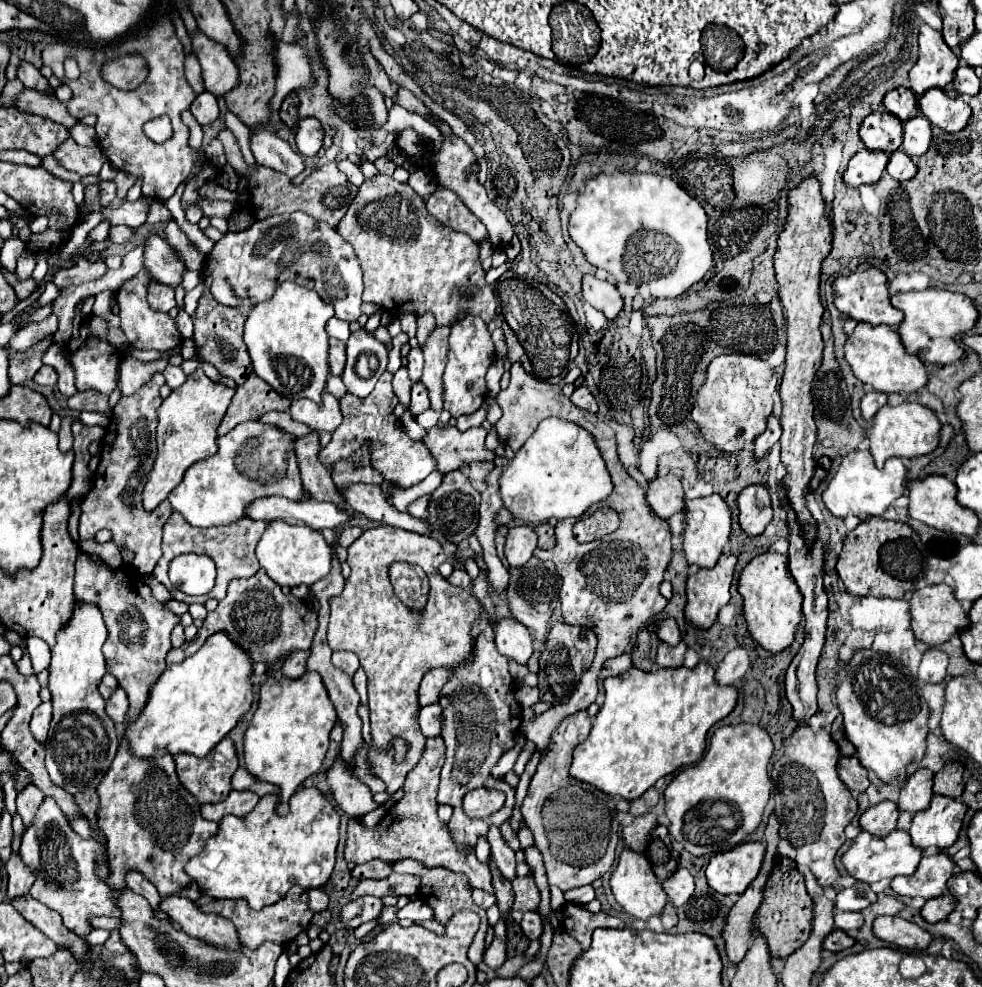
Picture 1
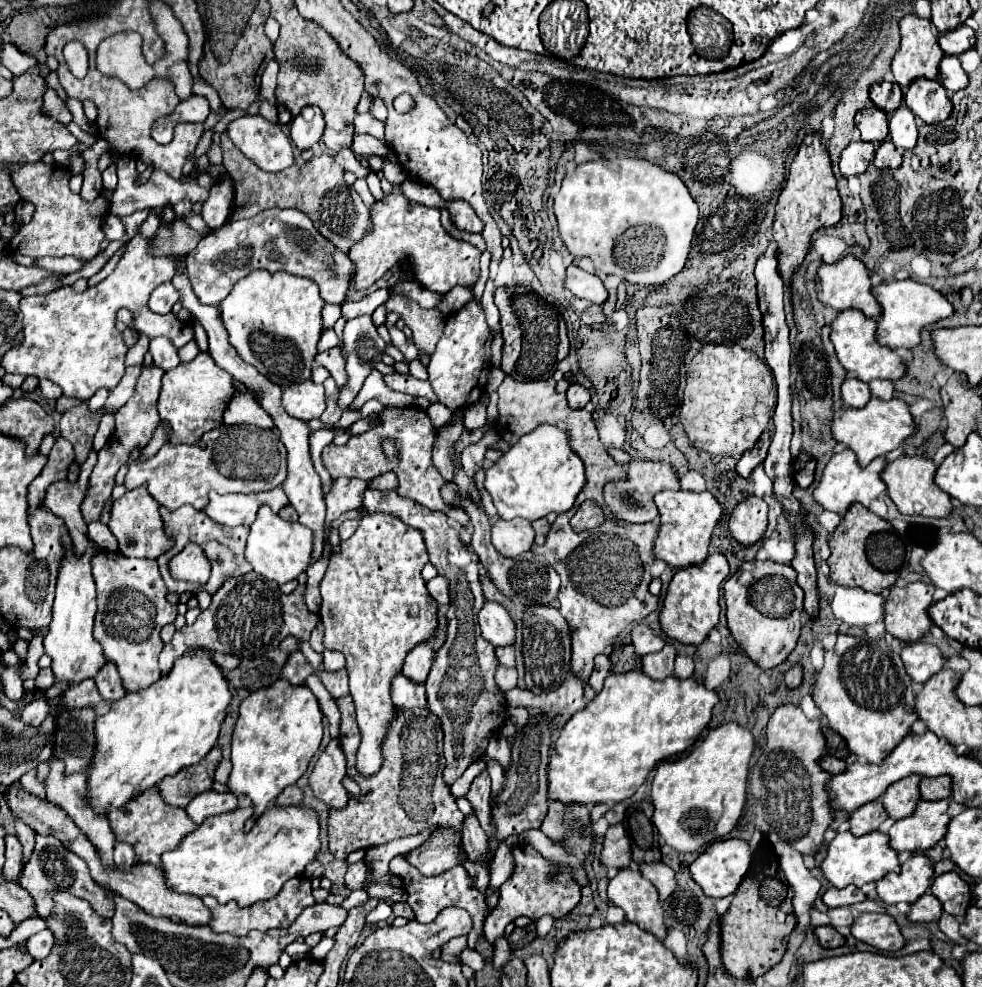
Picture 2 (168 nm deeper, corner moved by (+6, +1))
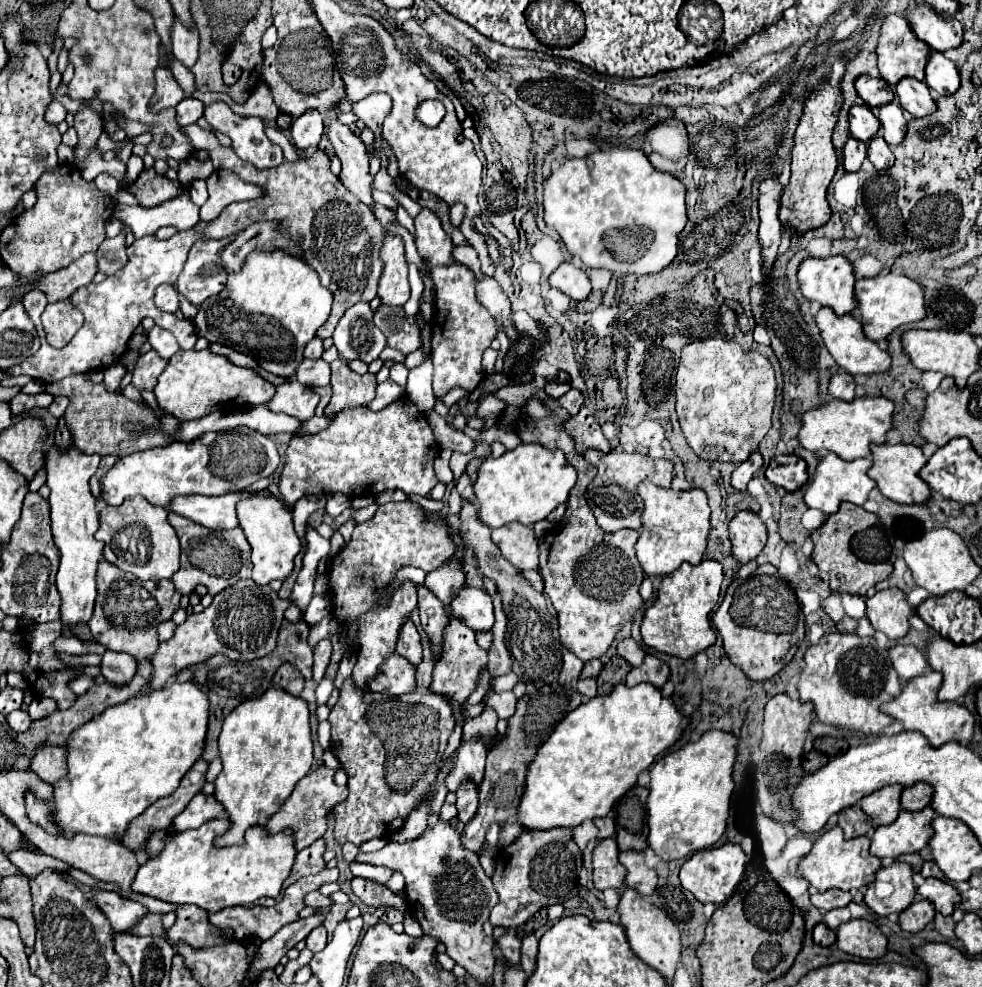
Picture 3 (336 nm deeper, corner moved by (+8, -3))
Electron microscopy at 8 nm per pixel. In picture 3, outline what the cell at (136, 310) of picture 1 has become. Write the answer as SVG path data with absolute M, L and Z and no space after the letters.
M184 230L184 232L176 232L170 240L156 240L154 236L144 236L140 240L134 240L134 244L128 248L128 262L124 268L120 268L116 274L108 276L104 282L100 284L87 284L82 286L70 296L70 302L74 304L74 308L78 308L84 314L84 324L82 328L76 332L72 340L63 348L52 348L46 342L42 324L40 324L40 314L44 312L47 306L47 298L42 292L34 290L28 292L22 298L22 304L30 316L30 320L36 326L36 332L40 336L40 350L26 358L22 363L12 366L4 372L11 376L30 376L34 380L40 380L44 384L50 382L58 382L66 376L76 376L76 374L86 374L92 370L104 370L108 366L112 366L114 362L120 360L120 356L126 352L128 340L134 332L134 328L138 324L128 324L128 316L142 316L142 318L152 318L158 326L170 330L180 348L182 350L190 350L194 348L194 342L198 340L196 330L192 330L192 322L190 320L178 320L174 314L162 312L154 306L154 290L160 284L174 284L176 278L182 272L182 266L186 262L186 254L190 250L190 246L198 240L198 236L192 230Z

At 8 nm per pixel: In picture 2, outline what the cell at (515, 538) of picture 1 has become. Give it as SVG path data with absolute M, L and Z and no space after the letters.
M524 518L498 520L492 526L492 544L504 556L520 556L534 544L534 528Z

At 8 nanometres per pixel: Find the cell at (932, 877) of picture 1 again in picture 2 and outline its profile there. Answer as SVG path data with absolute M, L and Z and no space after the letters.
M914 854L910 860L902 864L902 870L898 874L888 872L880 882L876 882L878 898L886 904L912 904L930 888L932 876L934 870L930 860L922 854Z

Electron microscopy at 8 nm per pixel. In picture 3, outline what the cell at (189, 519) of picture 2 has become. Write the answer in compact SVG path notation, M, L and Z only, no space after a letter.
M168 512L168 522L178 534L180 546L182 546L182 560L180 570L172 576L172 582L176 586L178 594L190 594L198 584L208 588L210 596L216 596L224 588L236 584L242 578L250 578L250 544L240 528L234 530L210 530L204 528L176 512Z

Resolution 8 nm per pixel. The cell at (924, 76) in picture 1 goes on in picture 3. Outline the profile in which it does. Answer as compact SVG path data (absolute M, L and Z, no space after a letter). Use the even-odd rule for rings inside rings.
M896 14L886 16L876 52L878 52L880 76L892 88L906 76L924 80L924 70L930 58L930 48L926 42L912 36L912 28L908 26L908 20L904 16L896 16ZM894 74L898 74L898 80L888 80Z

